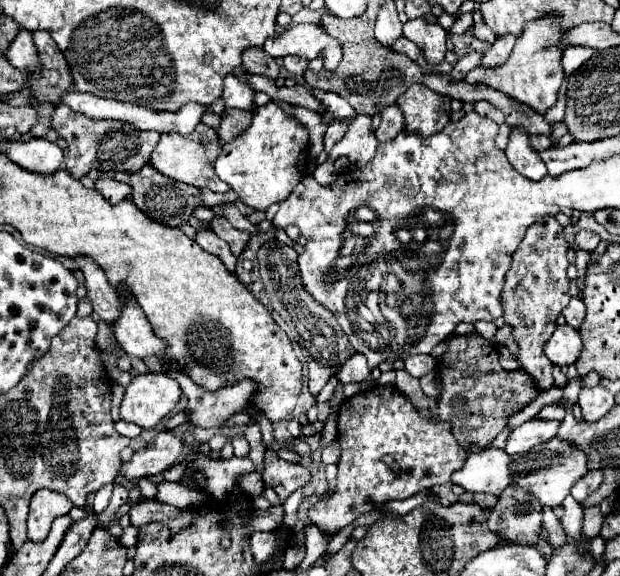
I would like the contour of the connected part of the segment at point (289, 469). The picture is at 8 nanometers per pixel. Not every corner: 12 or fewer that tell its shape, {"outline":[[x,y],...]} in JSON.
{"outline":[[265,453],[265,485],[281,503],[309,481],[307,467]]}

